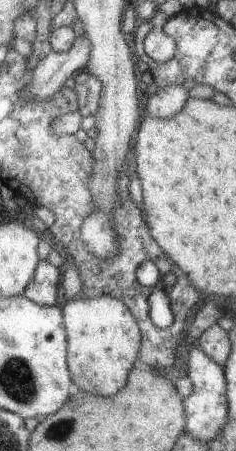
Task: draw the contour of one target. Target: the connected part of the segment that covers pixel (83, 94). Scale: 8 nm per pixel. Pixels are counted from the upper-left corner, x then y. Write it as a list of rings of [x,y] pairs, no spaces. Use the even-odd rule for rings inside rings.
[[[86,68],[77,71],[73,77],[75,79],[73,89],[77,94],[78,111],[82,117],[95,115],[99,107],[103,83],[95,75],[89,73]]]

